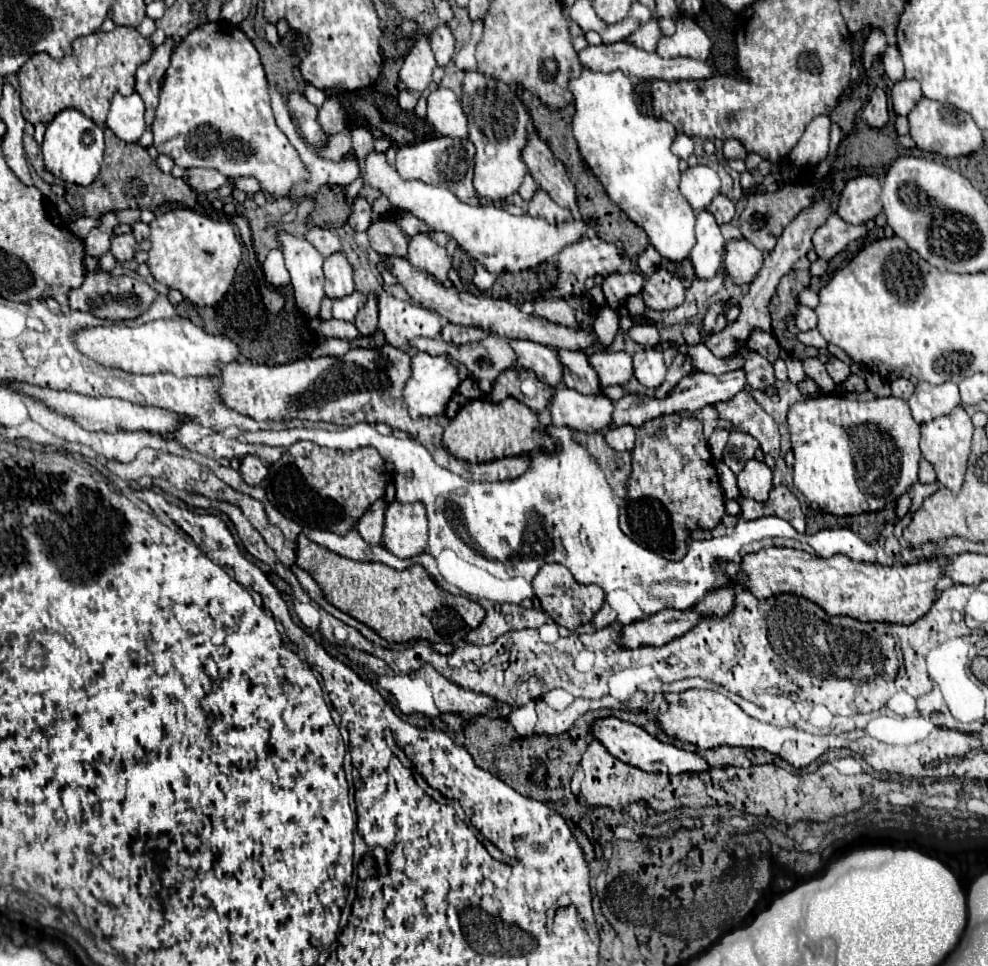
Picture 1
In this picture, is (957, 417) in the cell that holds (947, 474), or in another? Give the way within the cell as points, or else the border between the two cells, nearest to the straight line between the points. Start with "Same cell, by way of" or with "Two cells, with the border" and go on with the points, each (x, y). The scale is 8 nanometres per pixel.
Same cell, by way of (952, 470), (966, 444)

